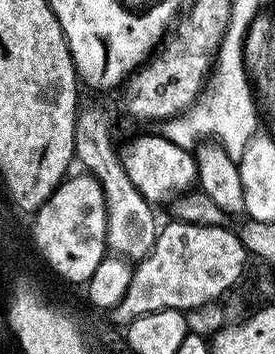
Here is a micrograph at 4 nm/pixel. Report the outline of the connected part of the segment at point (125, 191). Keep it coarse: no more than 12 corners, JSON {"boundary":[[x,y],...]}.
{"boundary":[[100,111],[76,117],[74,159],[102,185],[109,252],[145,259],[153,204],[126,177]]}

